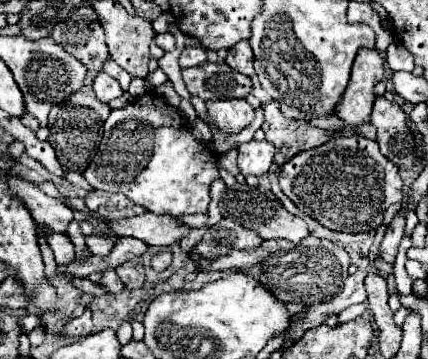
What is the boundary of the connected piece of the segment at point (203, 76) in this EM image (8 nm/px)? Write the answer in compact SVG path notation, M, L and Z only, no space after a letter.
M202 63L198 67L182 69L182 79L190 95L208 99L240 99L252 89L250 77L232 71L226 63Z

